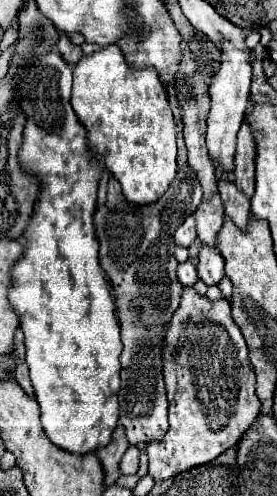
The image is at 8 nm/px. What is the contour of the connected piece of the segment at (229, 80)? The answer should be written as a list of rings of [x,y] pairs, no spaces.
[[[225,43],[225,49],[221,53],[221,67],[209,85],[211,111],[207,117],[207,147],[213,161],[221,163],[227,171],[231,171],[233,167],[235,137],[245,117],[245,107],[249,99],[249,83],[251,83],[251,65],[247,63],[247,55],[243,55],[243,51],[237,51]]]

